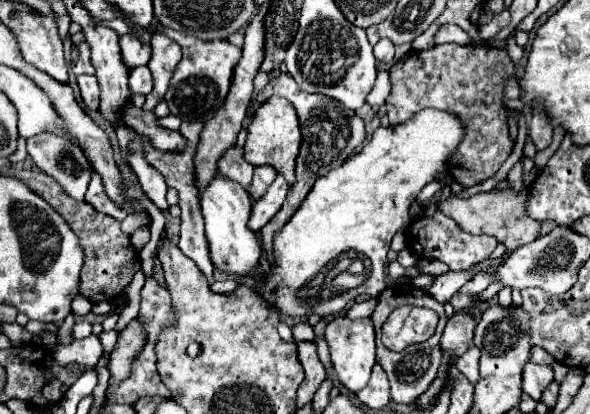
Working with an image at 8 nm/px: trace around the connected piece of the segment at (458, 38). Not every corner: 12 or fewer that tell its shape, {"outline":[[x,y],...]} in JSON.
{"outline":[[444,24],[436,44],[472,44],[460,26]]}

